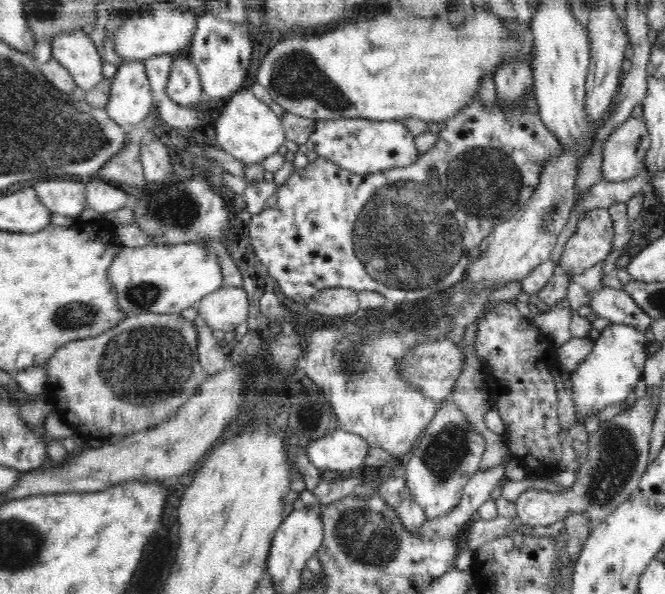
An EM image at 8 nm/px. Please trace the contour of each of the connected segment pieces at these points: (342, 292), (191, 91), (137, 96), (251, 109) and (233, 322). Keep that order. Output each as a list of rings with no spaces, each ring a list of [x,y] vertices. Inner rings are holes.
[[[341,289],[319,290],[307,302],[306,306],[312,312],[328,314],[328,316],[340,316],[340,314],[354,316],[359,309],[358,291]]]
[[[187,52],[174,55],[166,84],[167,96],[182,107],[200,107],[202,83],[198,69]]]
[[[124,61],[111,79],[111,96],[106,106],[108,116],[129,133],[148,117],[152,107],[152,91],[144,61]]]
[[[249,89],[230,97],[226,108],[216,120],[215,132],[218,146],[244,164],[262,163],[266,157],[276,154],[286,141],[281,119]]]
[[[242,287],[218,288],[198,301],[196,309],[210,331],[222,330],[224,333],[235,330],[252,314],[247,291]]]

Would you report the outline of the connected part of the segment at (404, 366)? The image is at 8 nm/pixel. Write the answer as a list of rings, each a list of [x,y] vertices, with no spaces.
[[[447,339],[428,340],[414,346],[402,360],[398,360],[398,371],[410,387],[420,389],[430,400],[445,401],[450,397],[454,383],[462,374],[464,363],[464,351],[458,343]]]

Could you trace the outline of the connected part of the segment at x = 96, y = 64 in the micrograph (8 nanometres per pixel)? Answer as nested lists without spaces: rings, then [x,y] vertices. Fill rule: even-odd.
[[[81,30],[66,32],[50,42],[52,58],[70,71],[78,88],[85,92],[103,78],[103,58],[89,35]]]

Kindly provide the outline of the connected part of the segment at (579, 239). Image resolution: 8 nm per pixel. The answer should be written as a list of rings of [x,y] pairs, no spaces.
[[[596,208],[578,221],[577,229],[566,242],[559,258],[560,273],[582,274],[603,263],[612,251],[614,221],[606,208]]]

